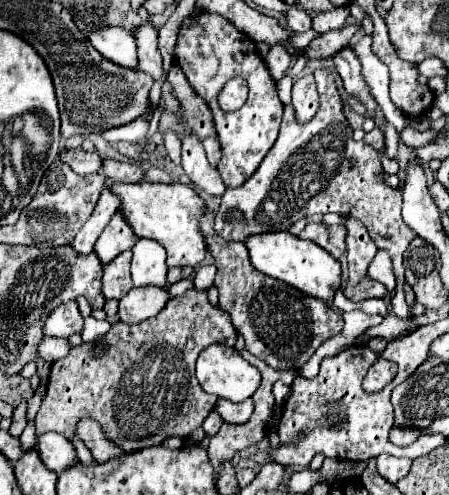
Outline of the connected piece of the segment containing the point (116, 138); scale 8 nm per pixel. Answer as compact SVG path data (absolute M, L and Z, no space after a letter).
M138 118L138 120L130 122L130 124L124 124L124 126L106 130L102 136L104 136L110 144L114 144L114 142L120 142L120 140L136 142L136 140L142 138L146 132L148 132L148 118Z

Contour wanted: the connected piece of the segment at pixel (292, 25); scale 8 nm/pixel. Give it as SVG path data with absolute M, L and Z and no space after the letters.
M298 6L290 8L290 12L286 14L286 22L288 22L288 28L294 34L302 34L302 32L308 32L312 28L310 16L302 8L298 8Z

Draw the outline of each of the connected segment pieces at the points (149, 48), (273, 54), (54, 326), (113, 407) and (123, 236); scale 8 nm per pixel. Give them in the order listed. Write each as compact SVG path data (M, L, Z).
M142 22L134 28L134 38L138 44L138 68L146 74L154 76L154 80L162 80L162 54L158 52L158 28L152 22Z
M280 44L274 46L267 54L266 67L276 82L280 82L284 78L285 71L289 67L290 61L285 61L286 55L289 55L286 48Z
M70 300L50 312L42 330L44 330L44 336L68 338L74 332L82 332L82 326L84 326L84 318L82 318L76 302Z
M190 288L182 296L176 296L174 300L170 300L160 314L140 324L134 324L134 326L124 322L112 324L112 328L106 332L106 336L100 338L100 342L106 344L106 350L108 350L102 356L92 354L92 348L98 344L96 340L96 342L88 342L72 348L66 358L60 358L52 364L46 396L34 420L36 436L42 436L44 432L58 432L66 438L74 438L76 422L80 418L94 418L102 426L104 434L124 452L158 446L170 436L186 438L194 428L202 426L204 418L214 410L214 404L218 400L216 396L206 394L200 388L200 384L194 382L196 380L194 362L198 354L214 342L234 346L236 328L232 326L232 320L226 312L210 306L206 292Z
M114 214L110 224L104 228L96 242L96 254L102 264L112 262L120 252L130 250L138 242L138 236L130 230L126 220L120 214Z

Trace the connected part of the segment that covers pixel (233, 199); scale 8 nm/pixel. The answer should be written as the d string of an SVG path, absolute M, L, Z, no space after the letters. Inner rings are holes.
M316 70L314 78L320 92L320 110L312 122L298 124L294 120L294 108L284 106L282 128L276 144L242 186L226 188L216 214L214 230L224 240L244 242L254 234L288 230L296 220L312 214L334 212L346 218L354 216L364 222L374 244L390 252L394 274L398 278L391 301L392 311L399 318L406 319L409 310L403 290L405 268L402 266L402 254L412 238L416 238L416 232L408 228L400 216L402 194L398 188L390 188L380 180L378 174L382 172L382 164L378 152L374 152L374 148L366 142L352 140L352 128L346 124L342 114L342 100L330 72ZM350 158L356 158L354 168L350 168Z

